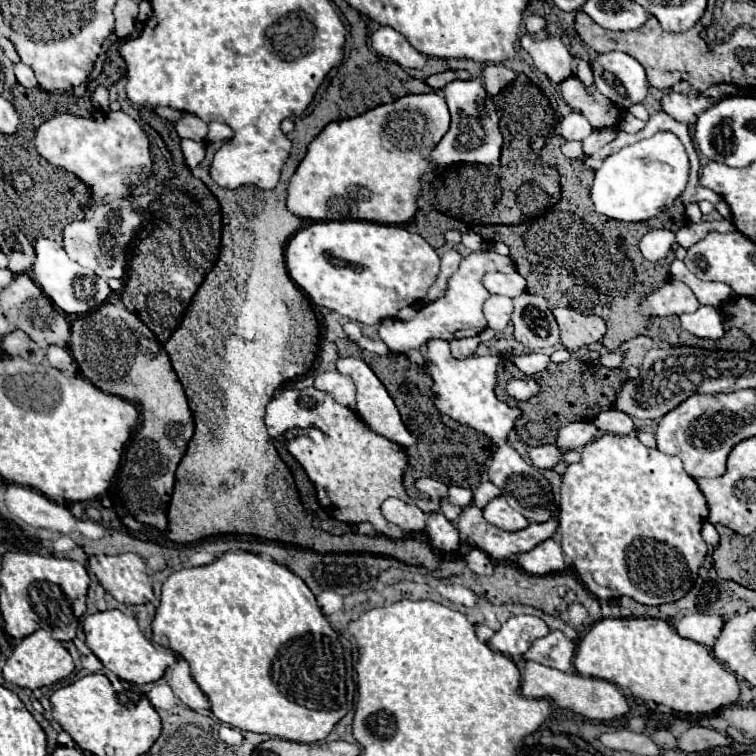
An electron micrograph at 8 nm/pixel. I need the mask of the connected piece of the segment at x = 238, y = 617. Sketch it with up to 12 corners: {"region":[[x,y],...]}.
{"region":[[252,552],[170,574],[152,642],[212,714],[324,740],[338,634]]}

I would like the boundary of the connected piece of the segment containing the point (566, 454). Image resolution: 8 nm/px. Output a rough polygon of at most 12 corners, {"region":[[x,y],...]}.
{"region":[[556,444],[530,448],[538,468],[554,468],[558,462],[574,464],[580,452],[562,450]]}

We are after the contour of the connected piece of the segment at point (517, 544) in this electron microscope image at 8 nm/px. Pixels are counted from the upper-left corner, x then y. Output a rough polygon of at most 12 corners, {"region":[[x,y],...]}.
{"region":[[476,506],[460,514],[461,541],[496,560],[532,550],[556,532],[556,520],[506,532]]}

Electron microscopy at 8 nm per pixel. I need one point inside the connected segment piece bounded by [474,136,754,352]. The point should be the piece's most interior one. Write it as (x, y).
(588, 272)

